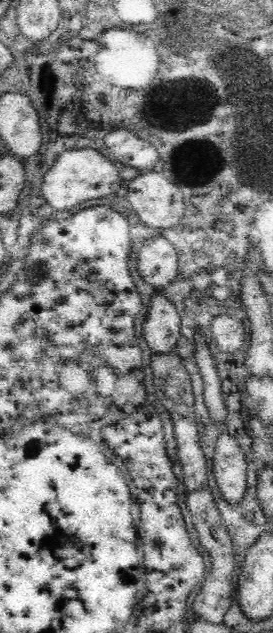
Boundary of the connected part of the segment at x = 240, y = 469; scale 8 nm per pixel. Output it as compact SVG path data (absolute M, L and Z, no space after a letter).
M227 431L216 441L212 471L216 485L228 502L246 495L246 457L242 448Z

